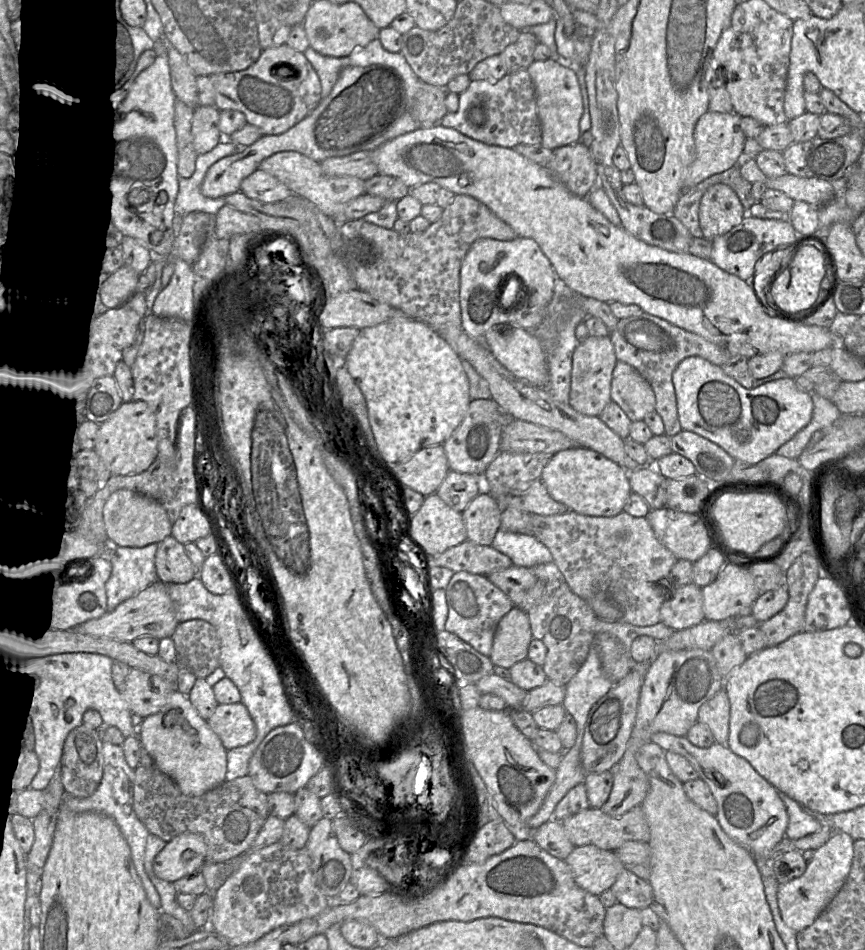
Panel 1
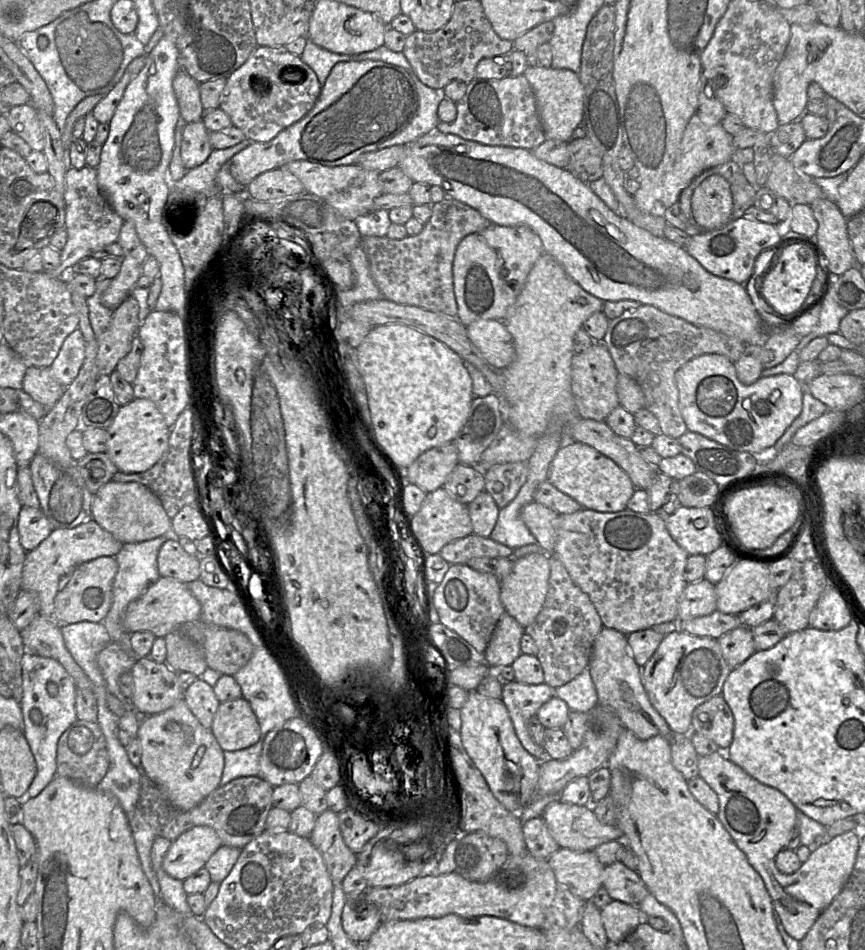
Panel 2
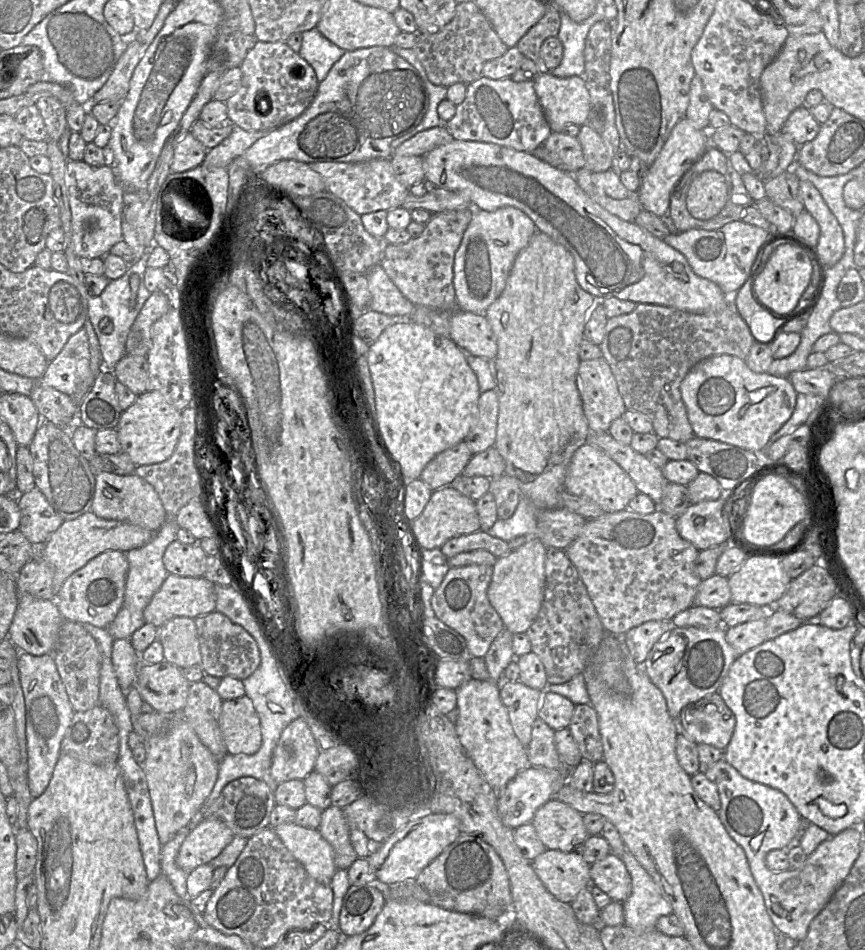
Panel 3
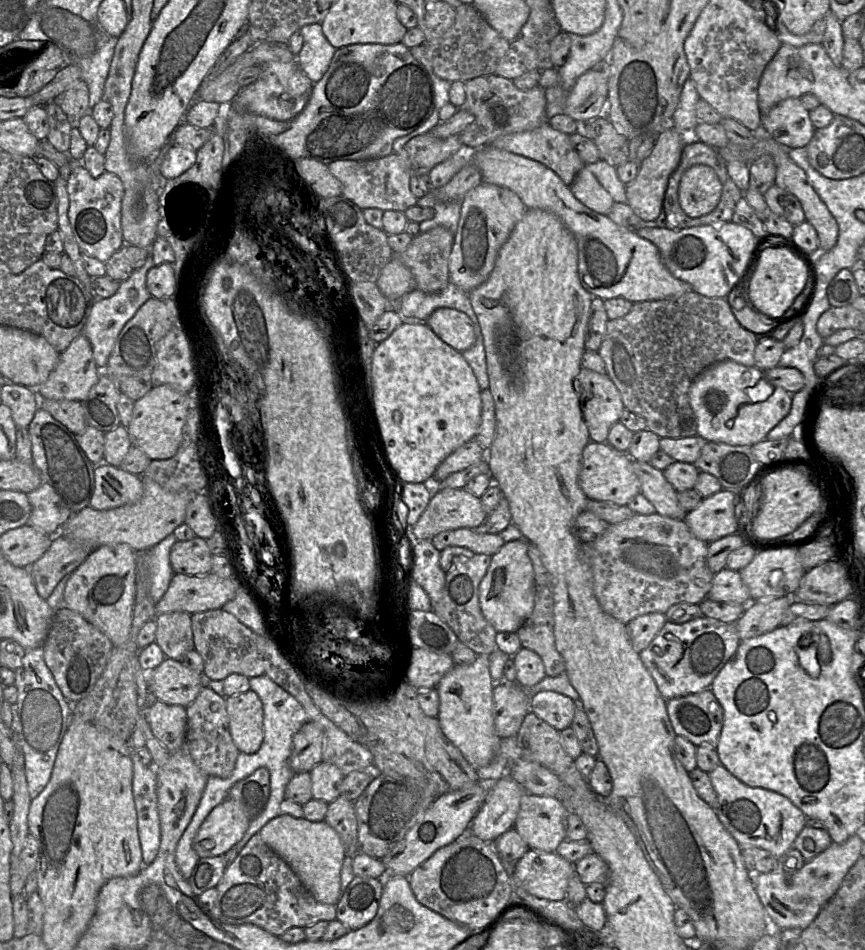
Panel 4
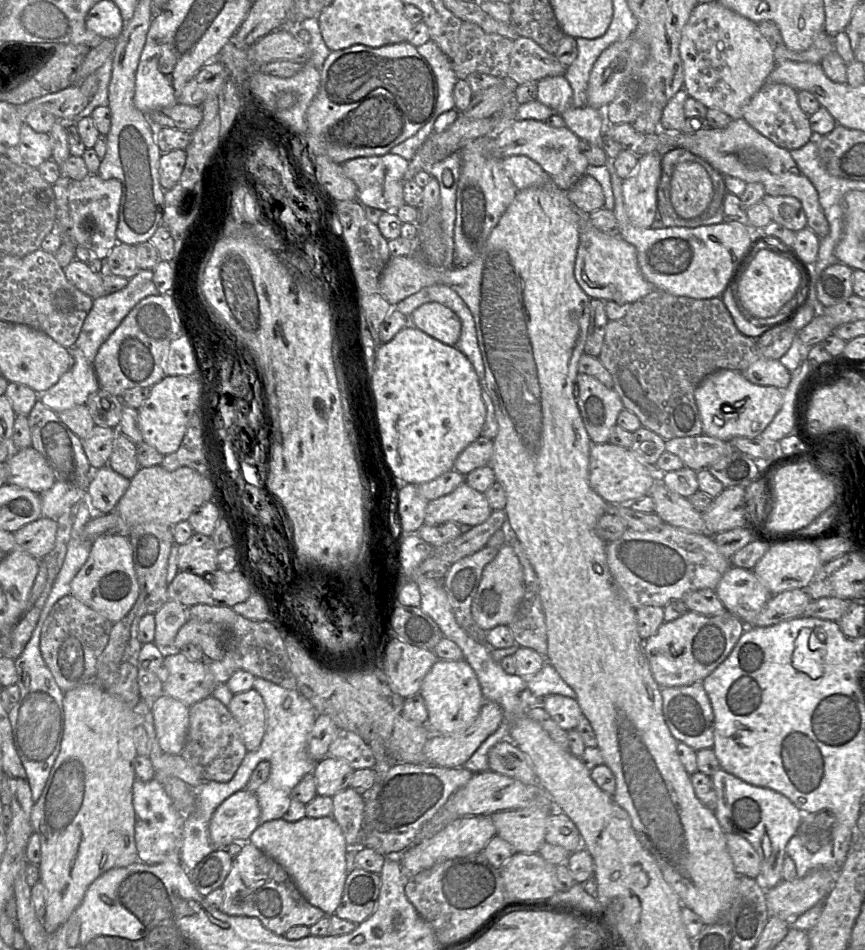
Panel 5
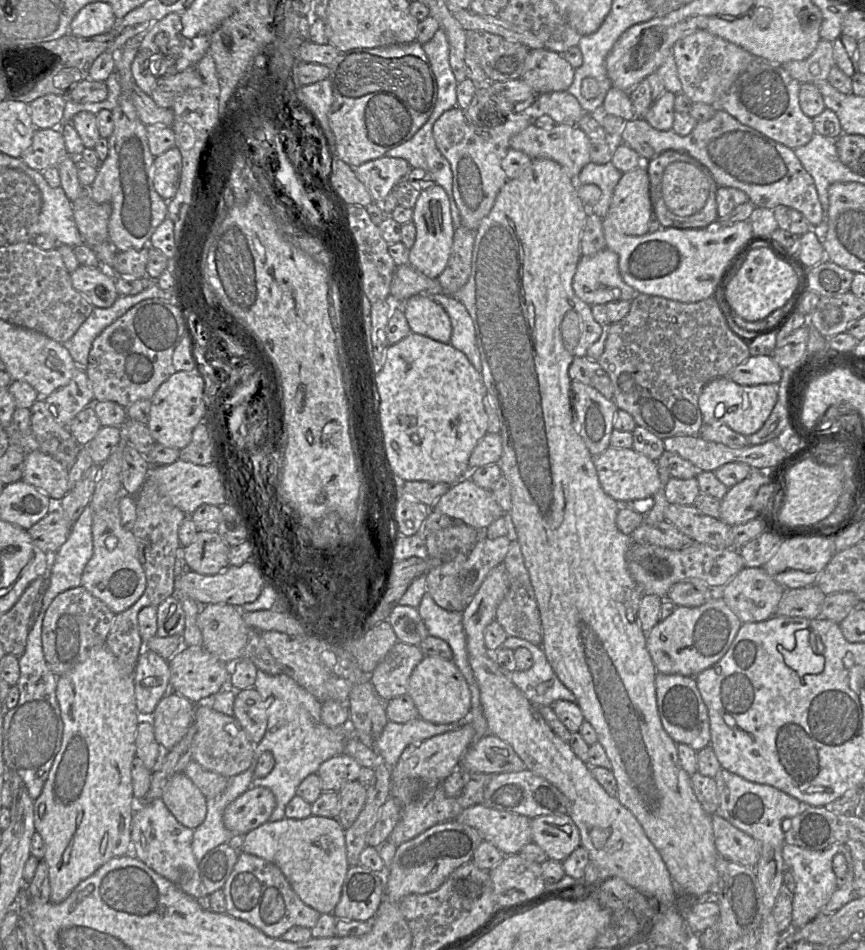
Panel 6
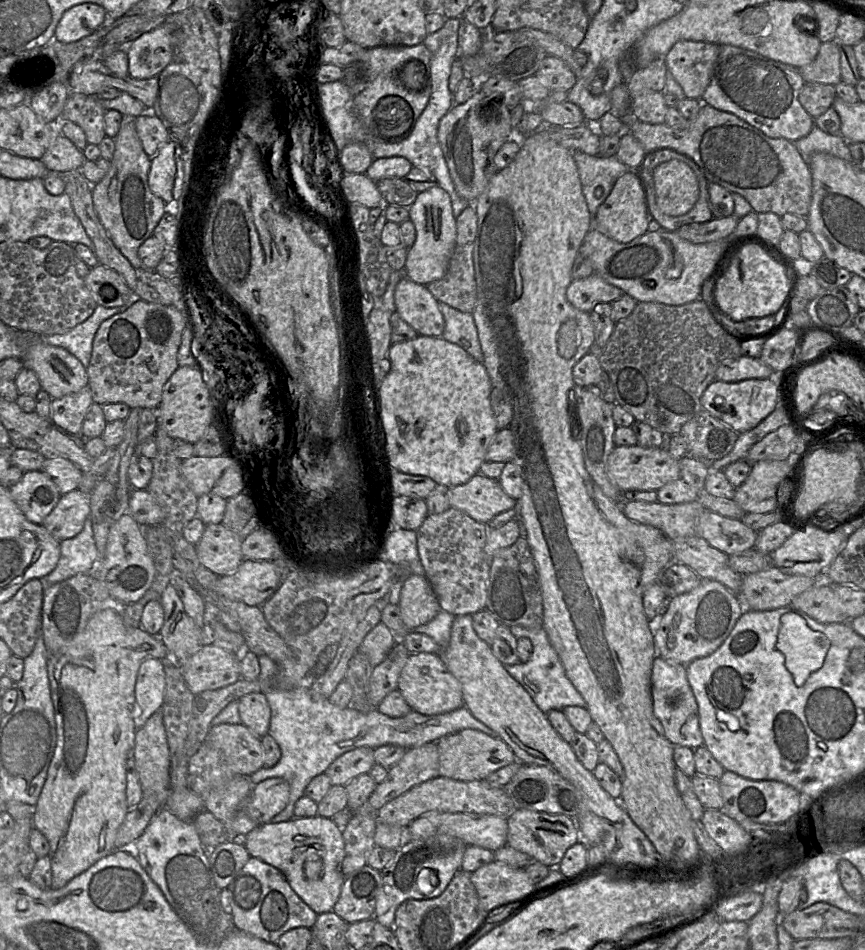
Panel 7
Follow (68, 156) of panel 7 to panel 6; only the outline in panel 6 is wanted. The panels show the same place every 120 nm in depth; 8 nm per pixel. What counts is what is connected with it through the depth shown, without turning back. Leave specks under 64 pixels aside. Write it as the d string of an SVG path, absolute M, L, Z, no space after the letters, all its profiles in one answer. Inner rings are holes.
M59 128L36 129L32 145L21 159L31 169L42 172L48 167L57 167L66 155L65 141Z

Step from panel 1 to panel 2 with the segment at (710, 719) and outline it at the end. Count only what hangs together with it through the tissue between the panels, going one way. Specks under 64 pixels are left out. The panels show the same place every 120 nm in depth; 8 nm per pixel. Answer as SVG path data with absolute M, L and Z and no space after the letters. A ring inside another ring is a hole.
M722 695L700 704L692 714L692 732L714 741L725 751L732 743L734 716Z

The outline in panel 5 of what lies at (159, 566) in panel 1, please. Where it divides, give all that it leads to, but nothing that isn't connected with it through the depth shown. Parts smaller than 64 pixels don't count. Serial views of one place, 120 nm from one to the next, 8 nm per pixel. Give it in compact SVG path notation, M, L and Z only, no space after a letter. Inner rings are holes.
M194 533L186 543L178 547L178 569L203 576L219 569L218 554L211 536Z

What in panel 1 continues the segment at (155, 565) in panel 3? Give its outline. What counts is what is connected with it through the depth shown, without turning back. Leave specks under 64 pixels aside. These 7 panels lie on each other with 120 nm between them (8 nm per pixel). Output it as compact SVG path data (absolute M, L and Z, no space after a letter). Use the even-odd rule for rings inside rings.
M108 540L106 556L111 561L112 573L105 585L107 612L158 581L155 568L157 548L158 543L141 548L112 546Z

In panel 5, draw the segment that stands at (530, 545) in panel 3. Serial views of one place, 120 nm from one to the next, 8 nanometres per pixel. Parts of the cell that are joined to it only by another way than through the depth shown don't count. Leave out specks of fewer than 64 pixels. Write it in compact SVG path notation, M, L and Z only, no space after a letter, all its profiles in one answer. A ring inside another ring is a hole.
M504 544L483 570L481 581L472 601L471 613L476 624L485 632L498 625L508 626L525 594L524 574L514 549Z

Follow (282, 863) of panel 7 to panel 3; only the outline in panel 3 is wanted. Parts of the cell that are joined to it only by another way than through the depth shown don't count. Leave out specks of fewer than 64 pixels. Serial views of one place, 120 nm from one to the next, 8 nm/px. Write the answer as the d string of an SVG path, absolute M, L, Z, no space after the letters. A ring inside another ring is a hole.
M282 823L275 833L306 872L318 882L330 885L337 871L334 851L318 829L309 829L295 823Z

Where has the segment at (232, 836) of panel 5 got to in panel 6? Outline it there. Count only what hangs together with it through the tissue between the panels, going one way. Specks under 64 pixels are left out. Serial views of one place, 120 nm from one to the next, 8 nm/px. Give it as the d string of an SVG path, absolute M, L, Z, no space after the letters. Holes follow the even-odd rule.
M251 786L225 808L223 822L234 835L246 835L269 821L275 807L276 799L270 789Z

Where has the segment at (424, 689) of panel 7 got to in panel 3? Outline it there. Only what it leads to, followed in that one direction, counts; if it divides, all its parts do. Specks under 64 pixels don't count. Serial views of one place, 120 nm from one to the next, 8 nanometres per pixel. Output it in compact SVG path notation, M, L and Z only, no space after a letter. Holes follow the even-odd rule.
M505 628L491 643L483 657L490 679L470 679L455 690L457 696L457 719L455 729L461 745L473 761L482 777L496 791L501 791L510 780L528 766L526 748L516 737L504 707L499 687L504 680L502 673L516 659L512 650L512 636Z

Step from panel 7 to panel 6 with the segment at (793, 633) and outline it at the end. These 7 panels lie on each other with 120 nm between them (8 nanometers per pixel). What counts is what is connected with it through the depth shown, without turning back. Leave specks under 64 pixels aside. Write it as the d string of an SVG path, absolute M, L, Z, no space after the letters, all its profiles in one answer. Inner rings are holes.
M809 629L797 630L795 632L796 646L793 650L778 646L778 651L782 654L786 664L801 677L805 674L820 673L825 664L824 656L814 651L814 648L819 648L818 642L820 641L814 640L812 646L811 635Z

